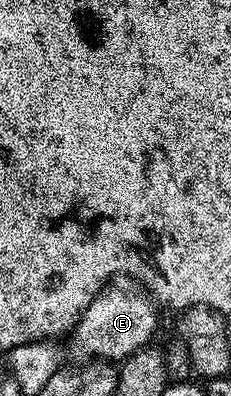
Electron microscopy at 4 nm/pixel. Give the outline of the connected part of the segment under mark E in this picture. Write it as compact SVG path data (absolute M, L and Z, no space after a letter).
M112 283L105 287L92 300L86 312L80 314L80 320L77 321L70 335L70 338L72 337L72 357L76 360L73 362L87 363L93 359L99 359L120 363L132 353L137 353L140 349L145 348L151 342L148 340L155 335L156 324L160 321L159 315L156 314L157 302L139 284L136 284L137 286L116 284L120 283Z

